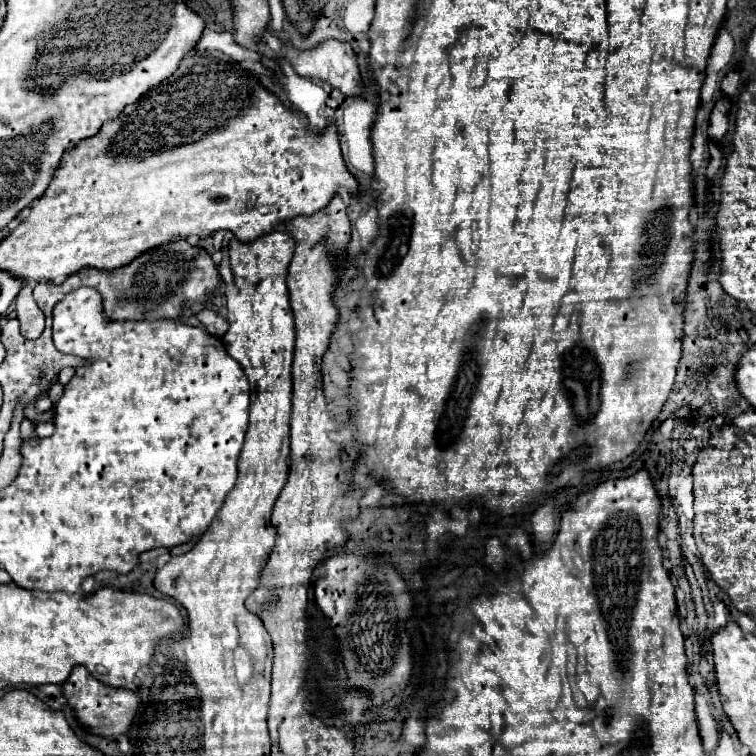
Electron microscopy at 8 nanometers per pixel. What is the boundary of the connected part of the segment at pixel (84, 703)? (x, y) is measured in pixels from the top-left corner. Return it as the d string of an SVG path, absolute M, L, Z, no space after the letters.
M75 667L69 679L63 683L63 693L69 699L71 707L77 711L79 721L99 737L119 737L129 731L133 725L135 713L139 709L139 695L129 689L117 689L97 681L85 667Z

